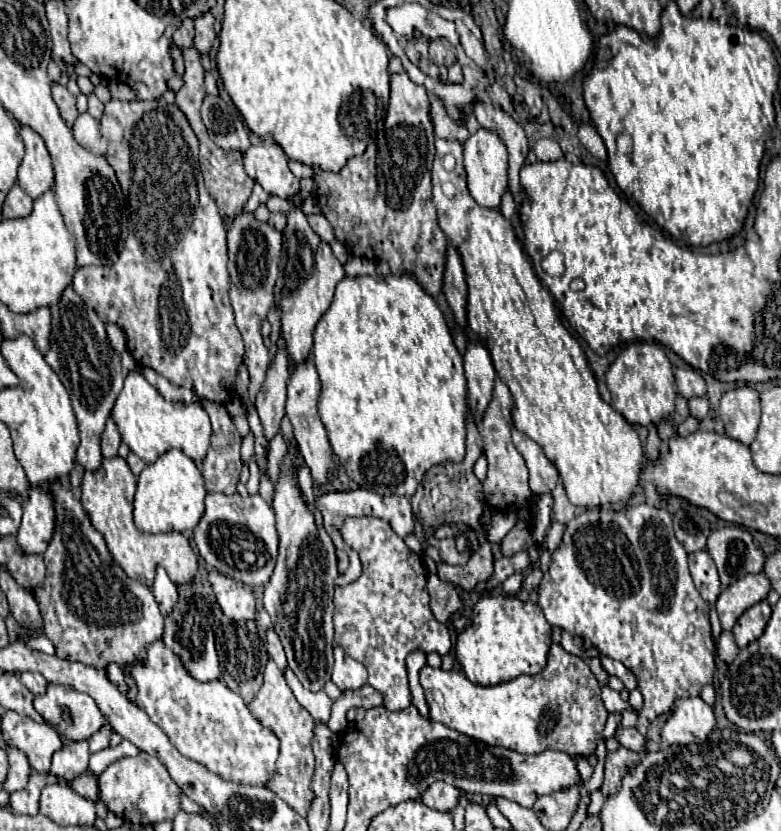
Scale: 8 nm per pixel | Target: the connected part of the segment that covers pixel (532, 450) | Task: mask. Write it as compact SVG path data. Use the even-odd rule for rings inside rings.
M512 428L512 440L516 450L522 454L522 458L526 460L526 466L530 470L530 488L536 494L544 494L544 492L552 492L556 482L558 482L558 470L546 460L542 448L530 440L524 432Z

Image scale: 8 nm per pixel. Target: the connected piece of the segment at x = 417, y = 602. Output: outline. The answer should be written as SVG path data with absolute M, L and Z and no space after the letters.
M360 516L360 518L346 518L340 534L344 542L360 554L362 560L362 576L348 584L336 586L334 592L334 640L342 646L352 658L362 662L368 670L368 684L382 692L384 706L390 711L402 710L408 706L410 690L408 690L408 676L406 676L406 656L412 650L424 650L426 654L450 652L452 642L448 634L448 626L438 622L430 610L430 596L428 596L428 572L424 568L422 558L412 552L404 540L390 528L388 522L374 518L374 516Z

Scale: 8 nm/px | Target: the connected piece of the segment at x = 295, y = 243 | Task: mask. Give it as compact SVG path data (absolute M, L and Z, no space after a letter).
M296 206L286 214L288 222L282 232L282 254L280 254L280 276L274 288L276 306L282 308L282 336L288 342L290 366L306 360L312 352L312 334L316 322L328 310L336 284L344 278L344 268L338 258L332 254L328 242L322 242L320 236L308 226L308 218Z

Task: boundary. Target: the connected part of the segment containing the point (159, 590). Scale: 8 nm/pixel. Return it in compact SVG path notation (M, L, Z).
M158 568L156 578L154 578L152 592L154 592L154 598L156 598L162 614L168 614L168 610L172 610L172 606L176 606L178 588L176 588L176 584L168 578L168 574L166 574L164 568Z

